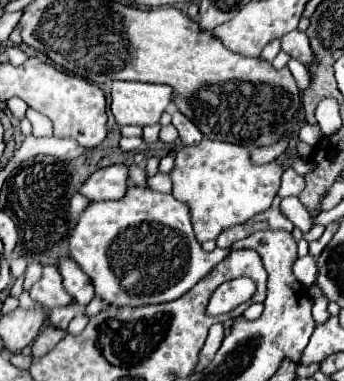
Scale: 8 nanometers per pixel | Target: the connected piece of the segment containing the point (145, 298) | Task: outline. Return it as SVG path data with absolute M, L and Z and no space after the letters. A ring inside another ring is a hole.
M127 186L121 200L91 202L71 238L71 258L91 278L95 296L109 306L147 306L181 298L231 251L203 252L191 224L191 210L171 194Z

